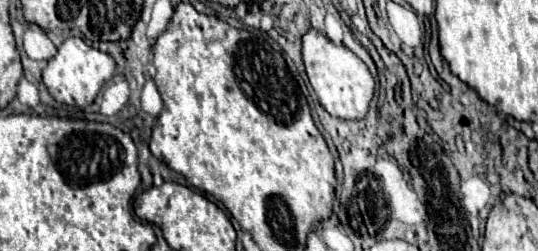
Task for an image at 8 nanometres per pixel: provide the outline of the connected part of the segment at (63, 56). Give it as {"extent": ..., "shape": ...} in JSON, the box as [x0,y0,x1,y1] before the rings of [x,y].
{"extent":[42,37,116,107],"shape":[[[70,37],[62,43],[58,53],[48,61],[46,69],[42,71],[42,77],[44,77],[44,85],[48,87],[50,95],[56,101],[84,107],[96,99],[100,87],[114,77],[114,71],[116,71],[116,63],[112,55],[90,47],[82,37]]]}

